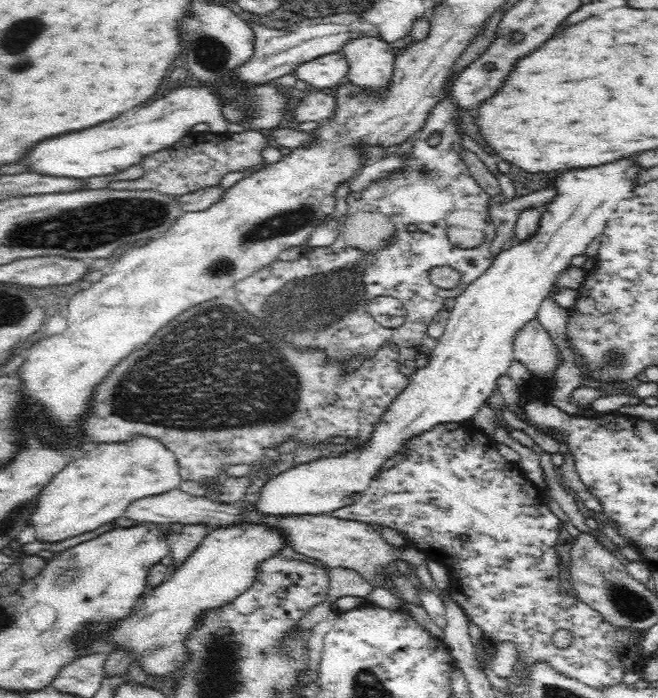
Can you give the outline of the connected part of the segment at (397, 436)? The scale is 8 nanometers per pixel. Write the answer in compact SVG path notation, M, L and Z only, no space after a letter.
M636 156L618 158L614 162L606 162L600 166L586 166L586 168L570 168L570 170L556 170L552 178L551 192L541 203L542 215L538 212L536 226L521 238L513 237L510 242L496 252L496 256L489 259L489 264L476 276L472 282L464 286L464 290L454 297L453 308L447 309L444 323L441 324L441 335L435 339L431 350L430 360L423 368L417 368L409 377L408 384L400 390L388 411L382 414L371 434L371 442L367 448L356 448L340 454L338 457L322 457L320 459L297 464L285 472L278 473L274 478L266 481L259 488L256 503L260 509L267 512L295 512L302 514L326 514L334 508L340 509L356 493L362 493L368 487L368 482L374 475L381 472L380 465L392 456L392 450L402 438L408 434L416 434L416 430L428 430L434 422L448 422L448 420L470 419L478 406L487 400L492 390L496 387L496 378L506 375L510 363L514 361L512 340L514 334L524 326L524 322L538 315L539 304L550 293L559 274L570 265L571 259L585 253L588 245L600 237L600 230L604 228L609 218L619 213L620 200L624 194L632 192L634 178L638 176L640 164Z

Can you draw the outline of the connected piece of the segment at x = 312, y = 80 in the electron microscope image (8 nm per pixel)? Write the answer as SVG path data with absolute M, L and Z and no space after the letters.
M326 52L314 58L305 59L304 62L296 62L296 66L292 66L292 70L288 72L290 78L324 90L324 88L334 88L342 82L348 69L345 68L345 60L340 52Z

